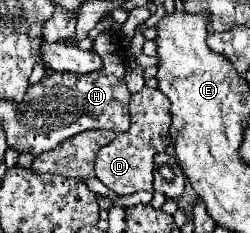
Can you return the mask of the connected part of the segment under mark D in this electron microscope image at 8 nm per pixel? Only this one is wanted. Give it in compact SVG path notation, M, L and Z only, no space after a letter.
M145 87L143 91L131 95L129 113L131 113L129 131L117 135L115 141L105 145L105 149L101 149L95 159L95 177L109 189L113 189L117 195L131 195L139 189L153 191L153 157L155 153L165 151L167 145L171 143L169 101L159 89Z

